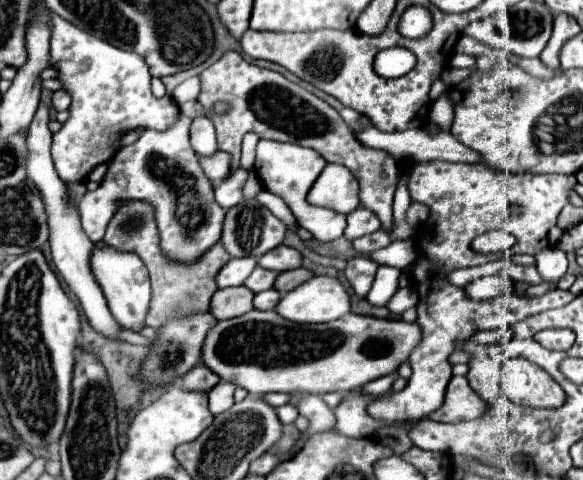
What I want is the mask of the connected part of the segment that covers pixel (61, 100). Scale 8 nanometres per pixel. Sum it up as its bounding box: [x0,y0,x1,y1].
[52,89,72,111]

